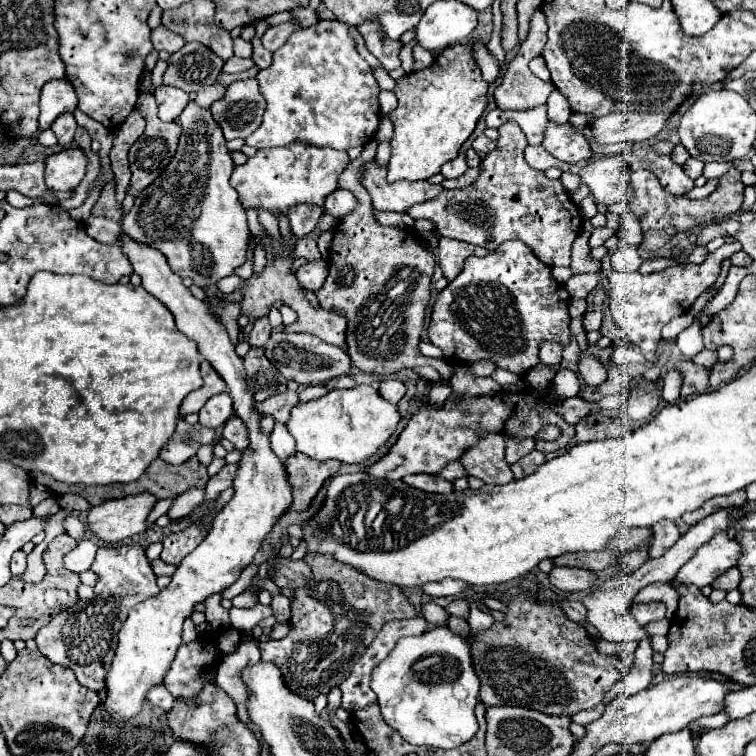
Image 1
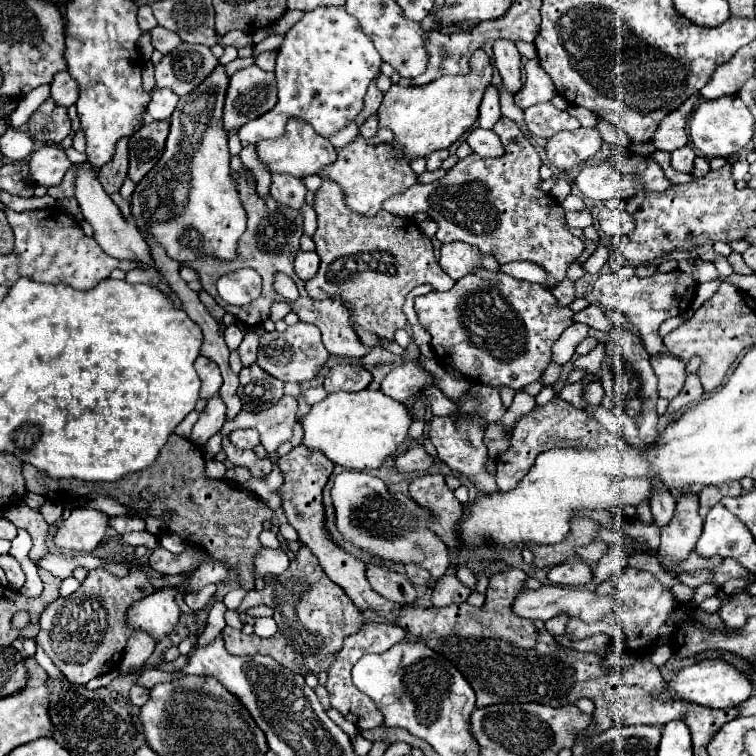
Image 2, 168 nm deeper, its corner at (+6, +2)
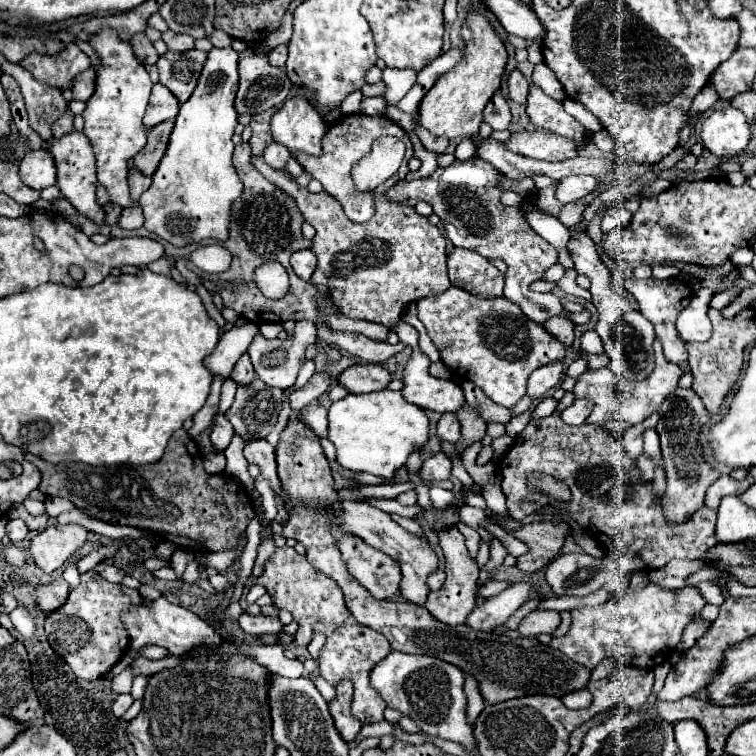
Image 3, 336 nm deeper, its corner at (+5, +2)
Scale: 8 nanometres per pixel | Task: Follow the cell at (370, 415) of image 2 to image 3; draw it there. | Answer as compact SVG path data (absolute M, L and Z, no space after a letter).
M380 390L370 394L348 394L334 402L328 412L328 438L336 446L338 464L352 472L368 472L392 480L414 450L422 450L430 440L430 420L426 412L404 400L400 392Z

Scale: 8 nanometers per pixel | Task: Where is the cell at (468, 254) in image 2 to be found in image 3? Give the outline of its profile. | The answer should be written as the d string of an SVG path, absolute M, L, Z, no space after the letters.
M454 248L448 254L448 276L452 286L462 288L478 298L500 298L504 274L488 258L466 248Z

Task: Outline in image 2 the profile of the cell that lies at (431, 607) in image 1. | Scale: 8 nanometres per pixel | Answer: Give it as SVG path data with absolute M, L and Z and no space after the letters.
M369 564L367 578L369 578L371 588L377 594L381 594L383 598L391 600L393 604L413 606L417 602L417 594L415 594L413 584L405 578L405 574L393 570L393 568Z

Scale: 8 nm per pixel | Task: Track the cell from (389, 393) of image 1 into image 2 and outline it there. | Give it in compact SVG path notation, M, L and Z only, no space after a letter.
M409 358L409 360L401 362L399 366L395 366L383 378L381 390L397 402L407 402L409 398L419 396L427 384L433 384L433 378L429 374L425 374L423 368L419 368L417 360Z

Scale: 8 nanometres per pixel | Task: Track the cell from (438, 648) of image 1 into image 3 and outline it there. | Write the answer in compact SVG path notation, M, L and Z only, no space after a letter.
M390 652L370 672L370 682L390 708L410 716L422 732L460 742L466 750L476 750L472 728L466 724L464 674L456 666L434 656Z

